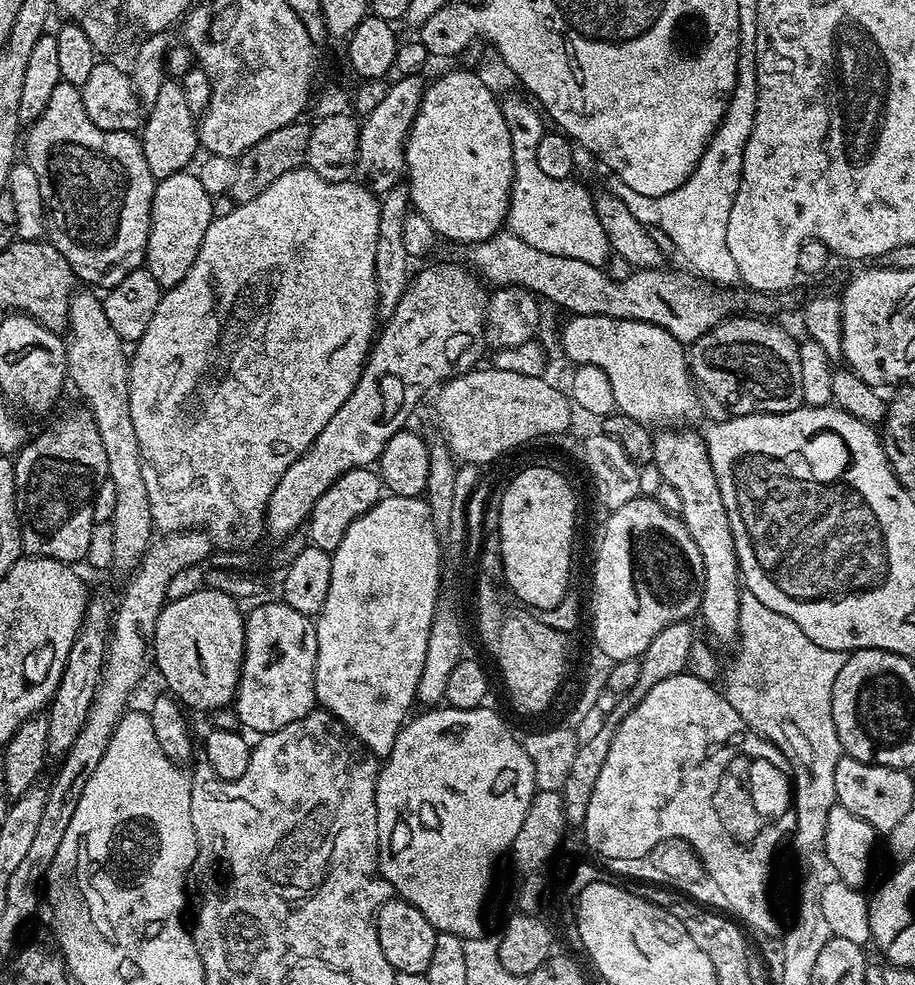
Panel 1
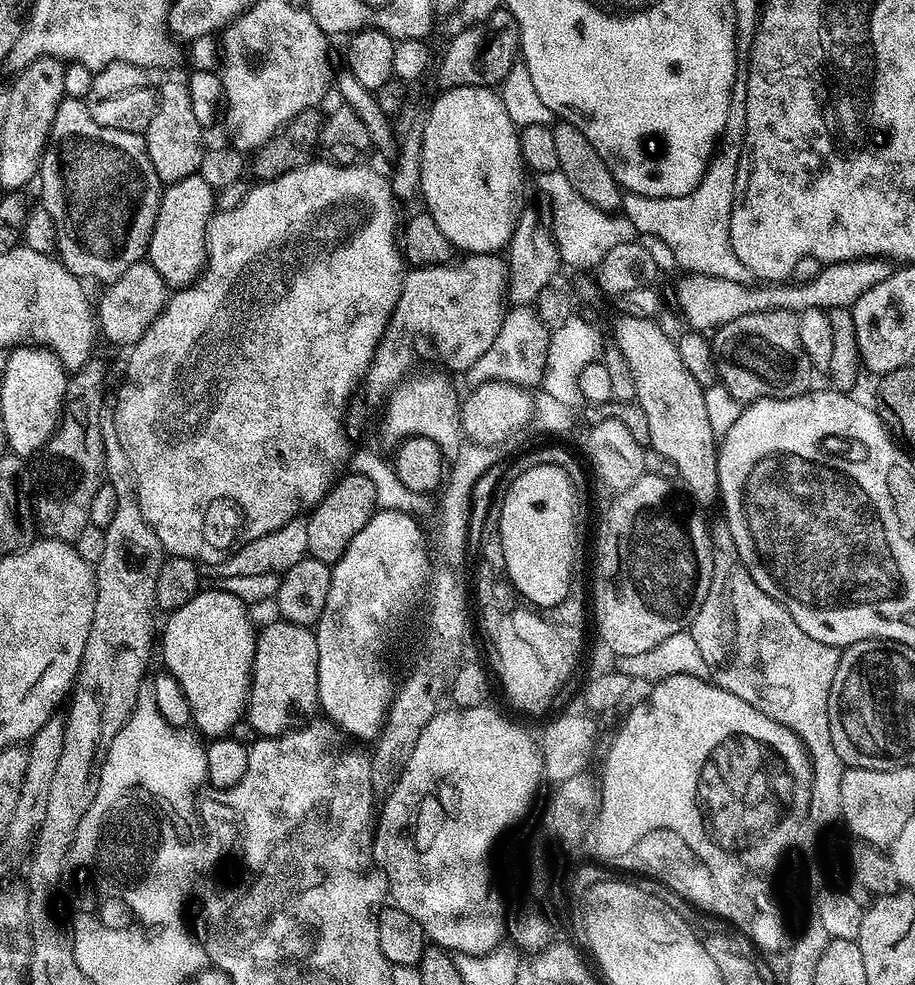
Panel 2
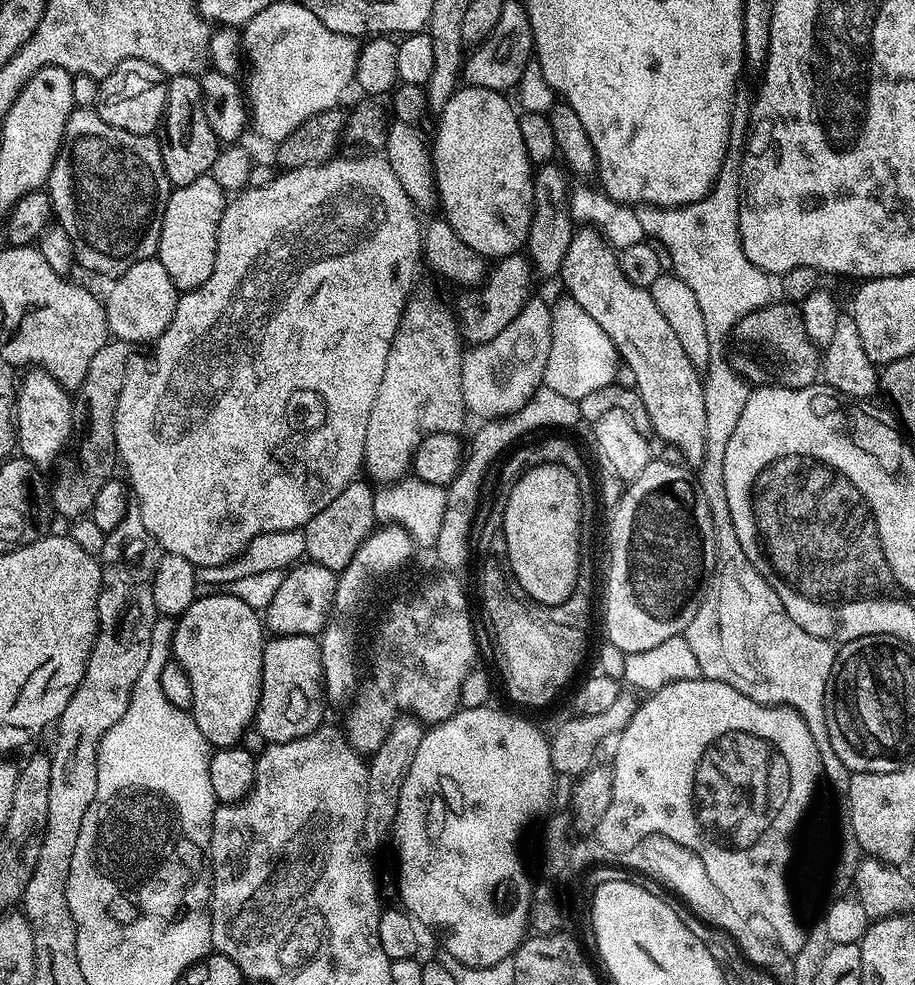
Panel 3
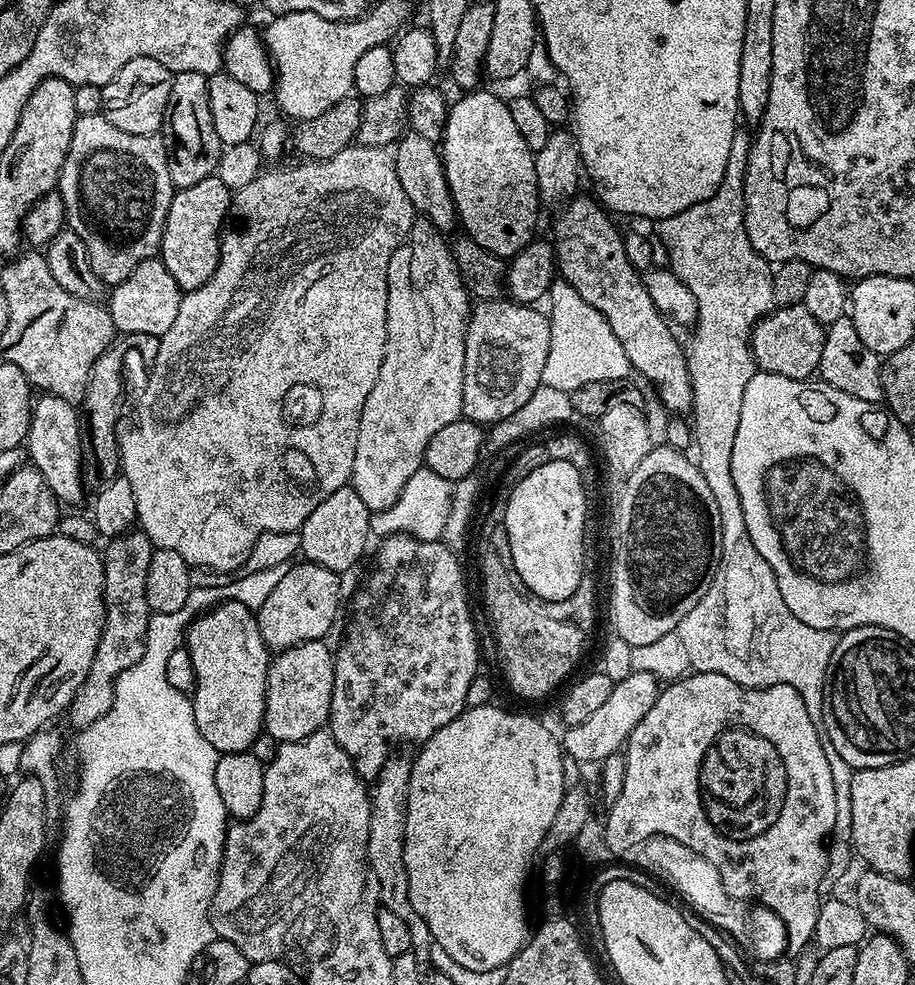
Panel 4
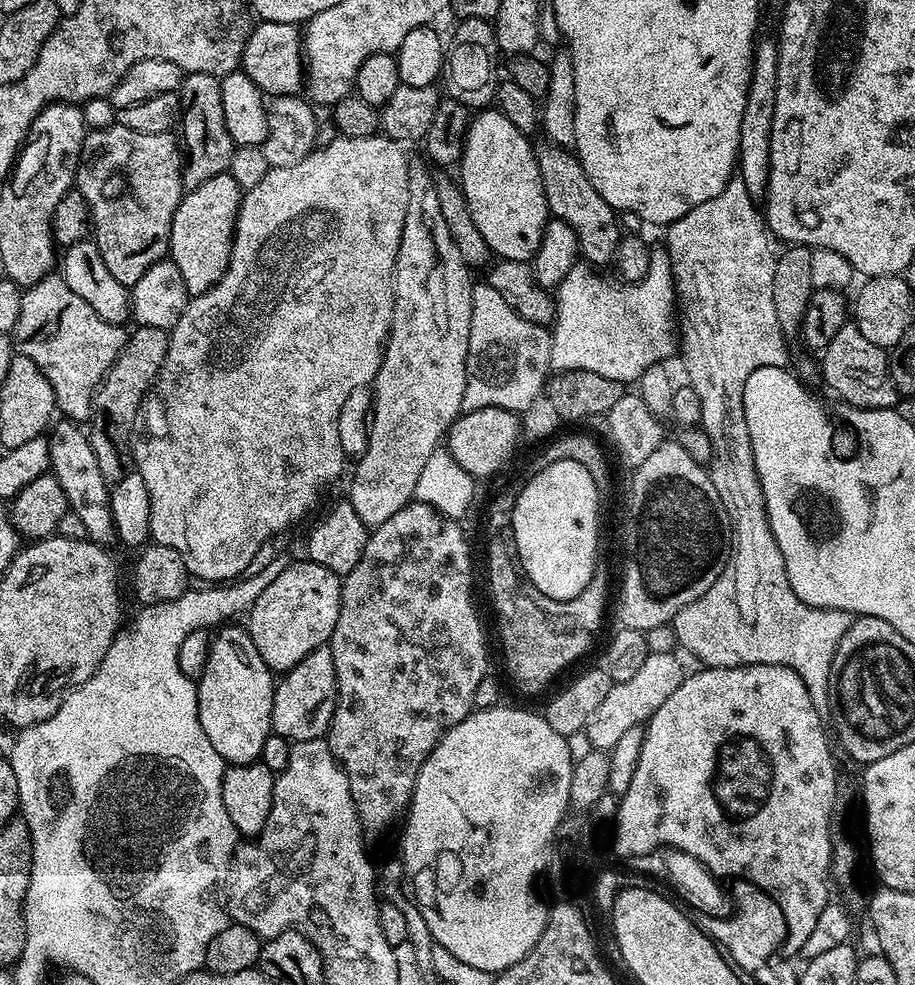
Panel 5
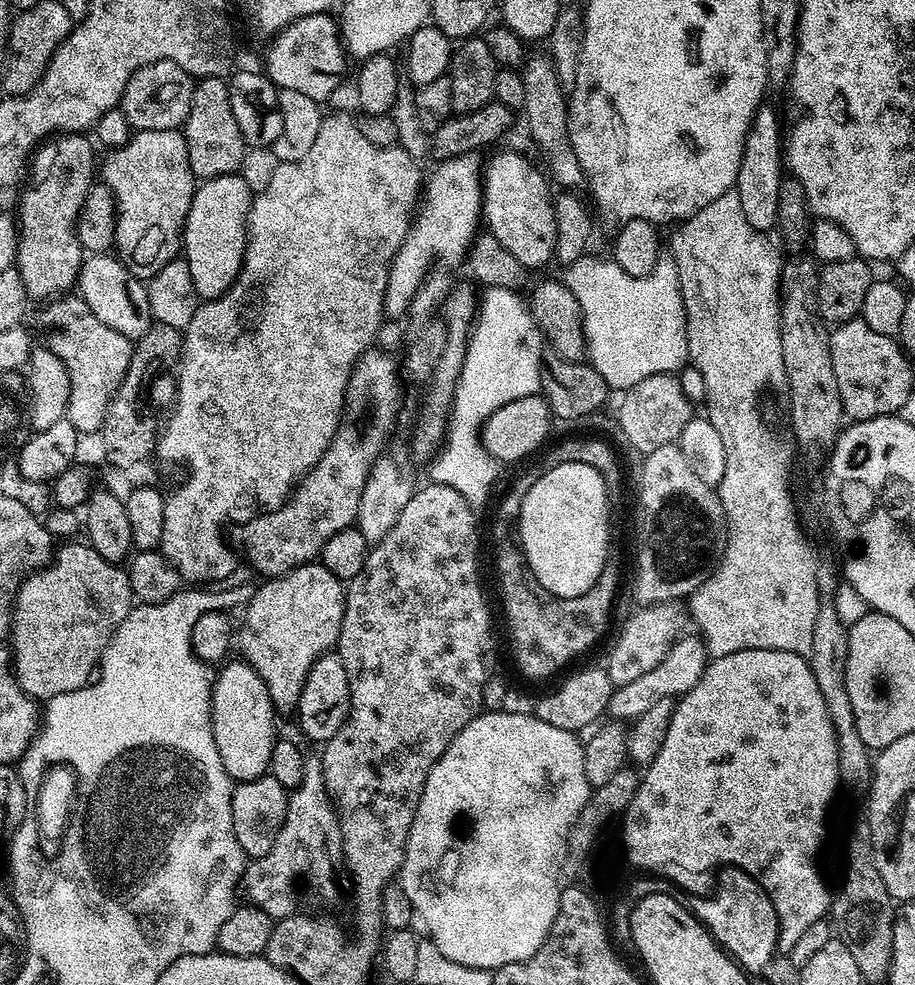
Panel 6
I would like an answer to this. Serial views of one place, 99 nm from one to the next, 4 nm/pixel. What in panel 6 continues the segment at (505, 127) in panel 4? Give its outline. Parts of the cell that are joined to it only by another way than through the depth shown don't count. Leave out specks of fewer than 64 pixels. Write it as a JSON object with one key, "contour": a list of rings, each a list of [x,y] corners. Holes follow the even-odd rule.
{"contour":[[[500,152],[489,162],[489,164],[487,161],[482,168],[482,179],[484,182],[484,206],[482,209],[483,223],[486,225],[487,231],[492,232],[494,238],[498,238],[498,242],[502,242],[502,246],[506,246],[506,250],[510,250],[510,254],[514,254],[514,258],[518,258],[518,262],[522,262],[522,266],[529,270],[535,270],[535,268],[542,267],[547,260],[551,261],[556,255],[556,223],[554,222],[554,206],[552,205],[554,196],[553,193],[548,193],[550,184],[546,179],[545,173],[541,171],[541,169],[540,172],[520,152]]]}

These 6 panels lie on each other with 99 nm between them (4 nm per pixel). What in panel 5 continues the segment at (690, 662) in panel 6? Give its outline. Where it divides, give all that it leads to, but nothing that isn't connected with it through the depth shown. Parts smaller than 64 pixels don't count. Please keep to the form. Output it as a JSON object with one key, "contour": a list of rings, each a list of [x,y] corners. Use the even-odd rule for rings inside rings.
{"contour":[[[649,652],[647,658],[642,662],[641,668],[628,680],[618,680],[613,683],[612,688],[602,698],[598,710],[590,714],[590,722],[583,730],[583,735],[593,749],[610,750],[618,738],[622,738],[625,730],[630,730],[635,724],[643,725],[678,690],[678,686],[684,681],[685,669],[680,669],[680,664],[675,660],[672,652],[656,653]]]}

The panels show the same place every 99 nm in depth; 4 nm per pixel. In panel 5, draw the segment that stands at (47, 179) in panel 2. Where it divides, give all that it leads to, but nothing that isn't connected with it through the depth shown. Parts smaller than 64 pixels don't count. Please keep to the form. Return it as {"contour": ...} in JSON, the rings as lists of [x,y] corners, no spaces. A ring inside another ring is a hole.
{"contour":[[[114,123],[108,128],[89,131],[84,137],[80,165],[74,181],[75,191],[82,194],[90,213],[90,236],[106,262],[106,270],[126,286],[131,286],[146,274],[154,262],[169,255],[170,234],[174,210],[186,191],[182,167],[182,144],[171,131],[139,132],[125,124]]]}

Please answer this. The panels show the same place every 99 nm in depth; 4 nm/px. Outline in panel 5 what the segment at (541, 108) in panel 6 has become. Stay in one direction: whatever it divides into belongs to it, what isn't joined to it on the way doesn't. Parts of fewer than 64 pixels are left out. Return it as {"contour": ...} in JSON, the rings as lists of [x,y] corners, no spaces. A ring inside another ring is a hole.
{"contour":[[[544,142],[544,145],[536,148],[536,161],[542,174],[542,186],[546,194],[549,213],[555,219],[566,222],[570,230],[574,230],[578,238],[581,257],[589,265],[611,265],[616,248],[622,239],[620,224],[616,221],[618,219],[616,209],[611,208],[606,198],[602,198],[602,194],[594,190],[594,186],[590,186],[590,178],[586,178],[586,170],[582,170],[579,160],[571,151],[557,148],[551,142]]]}

